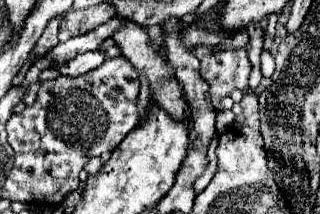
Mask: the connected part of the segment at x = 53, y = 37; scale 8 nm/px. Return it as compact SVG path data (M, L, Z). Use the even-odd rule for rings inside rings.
M59 16L53 18L53 20L47 24L47 28L45 28L45 32L41 34L41 38L37 40L37 44L35 44L35 52L37 52L37 56L41 56L43 52L47 52L47 50L51 50L51 48L55 48L55 46L59 44L59 40L57 40L59 20L61 20Z

